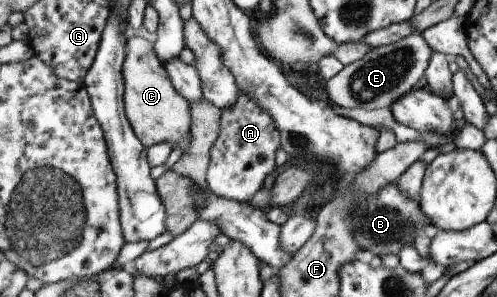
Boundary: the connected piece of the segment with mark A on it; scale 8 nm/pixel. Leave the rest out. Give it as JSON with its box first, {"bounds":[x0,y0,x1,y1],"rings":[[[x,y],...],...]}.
{"bounds":[207,91,283,202],"rings":[[[240,91],[236,105],[223,110],[220,137],[216,139],[211,151],[211,162],[207,173],[207,187],[218,197],[249,202],[257,191],[264,187],[268,174],[276,167],[276,151],[283,149],[279,125],[260,103]]]}

